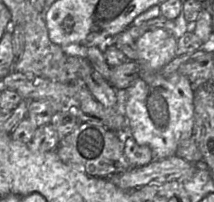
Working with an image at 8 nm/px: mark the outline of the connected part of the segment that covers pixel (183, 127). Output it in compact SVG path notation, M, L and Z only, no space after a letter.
M164 29L148 30L135 40L139 73L125 89L125 117L128 120L130 136L137 144L151 149L153 158L160 160L176 154L179 144L193 135L194 86L179 73L169 77L161 74L162 68L176 57L177 38Z

